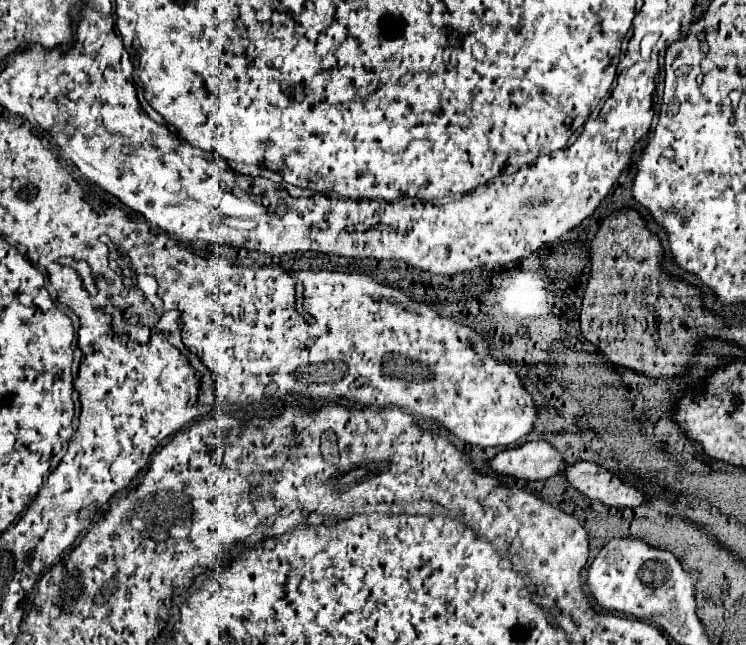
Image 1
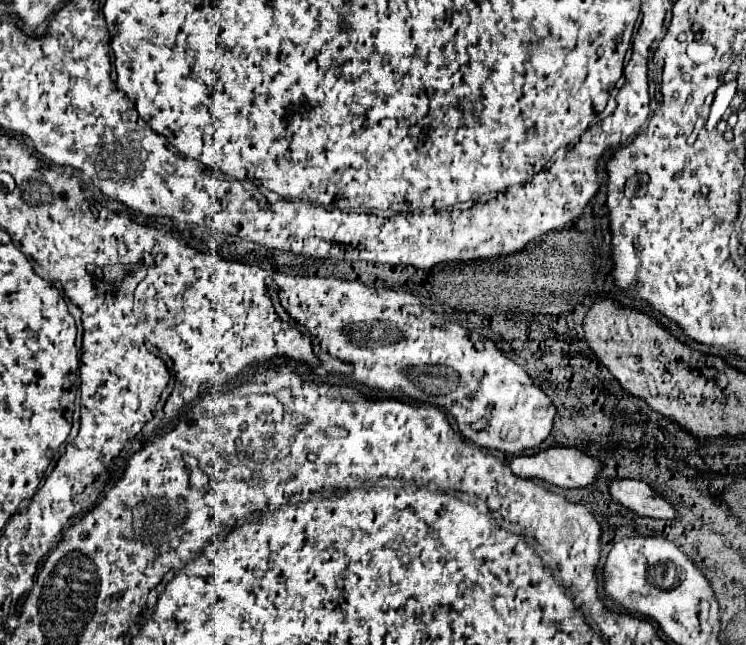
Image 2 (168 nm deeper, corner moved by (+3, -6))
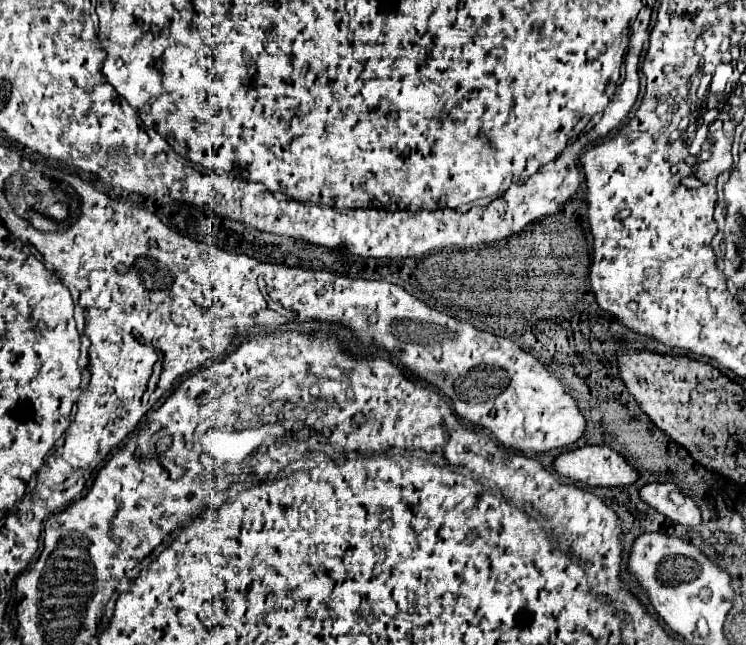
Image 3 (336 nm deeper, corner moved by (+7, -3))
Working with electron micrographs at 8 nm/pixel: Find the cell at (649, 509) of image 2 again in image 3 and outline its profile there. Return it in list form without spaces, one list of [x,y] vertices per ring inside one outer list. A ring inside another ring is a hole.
[[[645,484],[639,490],[639,498],[675,524],[697,526],[701,522],[701,512],[695,502],[673,484]]]

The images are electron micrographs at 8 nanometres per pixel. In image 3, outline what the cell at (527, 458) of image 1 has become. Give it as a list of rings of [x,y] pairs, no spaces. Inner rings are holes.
[[[583,446],[559,454],[553,460],[559,476],[587,486],[629,486],[637,482],[637,472],[607,446]]]

